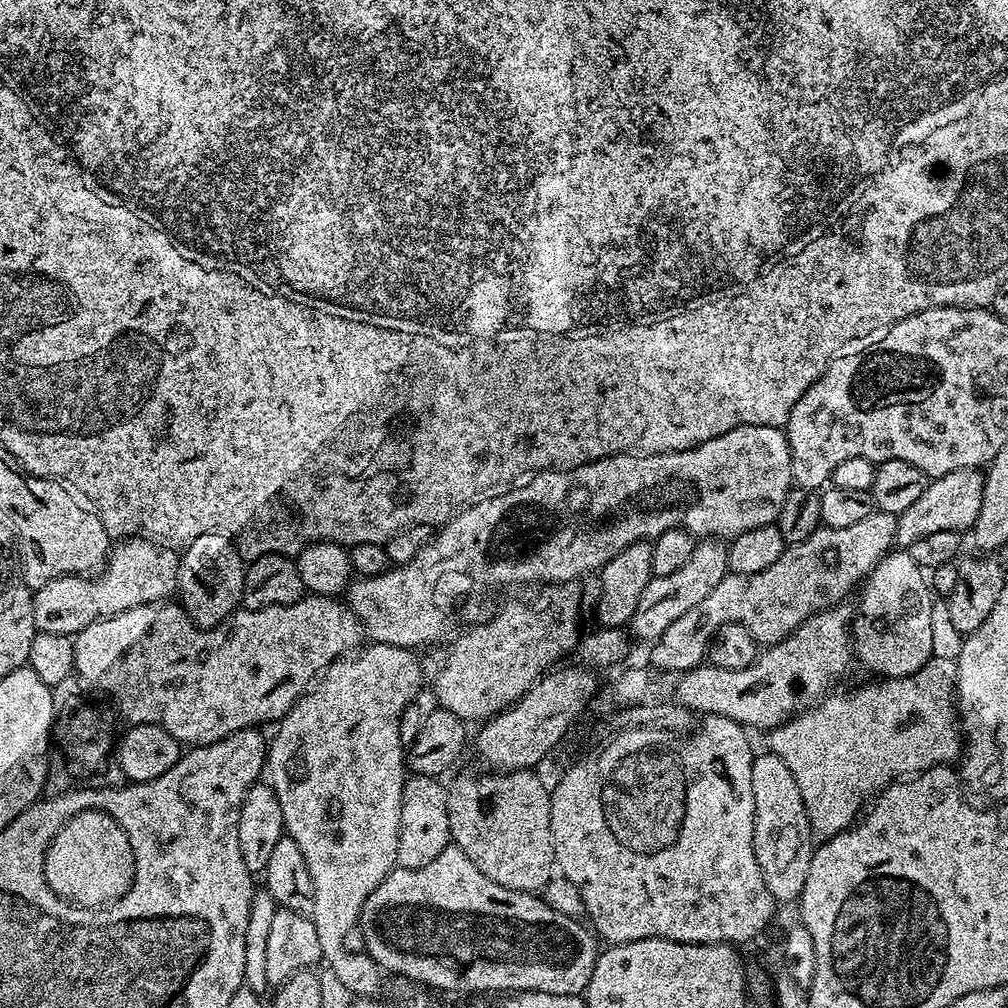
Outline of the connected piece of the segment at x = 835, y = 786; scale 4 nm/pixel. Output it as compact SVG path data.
M933 655L917 673L908 677L881 679L878 683L868 684L849 696L829 695L819 704L796 713L767 733L767 751L790 766L790 774L794 774L794 782L798 782L798 790L802 790L808 821L817 837L837 836L839 832L851 828L866 801L901 775L900 748L912 748L913 754L920 756L924 768L947 765L961 755L962 733L954 703L956 662L951 655Z

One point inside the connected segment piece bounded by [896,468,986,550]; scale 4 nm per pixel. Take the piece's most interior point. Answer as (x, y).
(951, 502)

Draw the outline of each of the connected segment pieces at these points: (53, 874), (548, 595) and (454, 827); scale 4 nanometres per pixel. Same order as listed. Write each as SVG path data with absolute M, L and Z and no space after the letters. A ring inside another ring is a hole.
M82 811L68 820L44 859L44 873L56 895L86 908L115 903L128 892L134 872L133 848L125 831L102 811Z
M572 582L541 587L539 591L537 591L540 593L538 593L529 604L508 604L493 620L488 620L485 624L480 624L477 628L472 628L469 632L462 633L461 636L449 646L448 653L444 656L444 665L437 670L436 677L434 677L433 680L431 677L430 688L432 684L432 692L436 695L435 703L439 705L439 707L458 714L458 718L465 722L471 722L471 720L487 722L491 720L493 716L497 716L499 712L503 712L505 708L509 708L511 704L521 700L541 676L545 675L553 666L559 665L561 661L563 661L560 659L562 659L567 652L575 653L577 651L582 639L582 631L580 632L580 592L576 587L577 585Z
M517 768L514 772L488 770L485 773L485 776L460 776L452 785L447 785L451 843L460 848L462 854L466 854L466 858L490 878L490 882L498 882L498 886L506 886L506 890L539 893L539 888L551 882L556 862L550 834L552 794L549 785L544 785L535 776L535 771L526 768Z

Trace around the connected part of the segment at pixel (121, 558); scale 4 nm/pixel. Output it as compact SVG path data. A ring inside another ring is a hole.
M133 536L119 541L111 549L108 559L98 574L59 576L39 585L33 591L34 626L37 632L75 637L90 622L114 614L122 614L134 606L168 602L177 595L180 582L180 556L173 549Z

